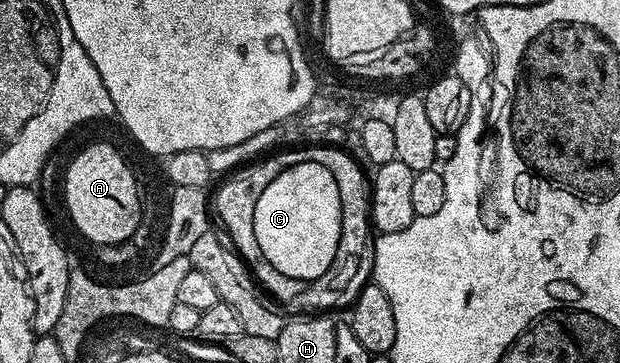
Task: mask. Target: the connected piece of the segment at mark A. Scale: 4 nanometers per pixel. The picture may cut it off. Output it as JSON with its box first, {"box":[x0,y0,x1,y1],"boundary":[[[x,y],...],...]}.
{"box":[65,145,143,246],"boundary":[[[89,145],[69,165],[65,173],[65,205],[73,225],[94,246],[119,244],[135,231],[141,219],[143,197],[137,194],[137,181],[127,162],[113,145]]]}

